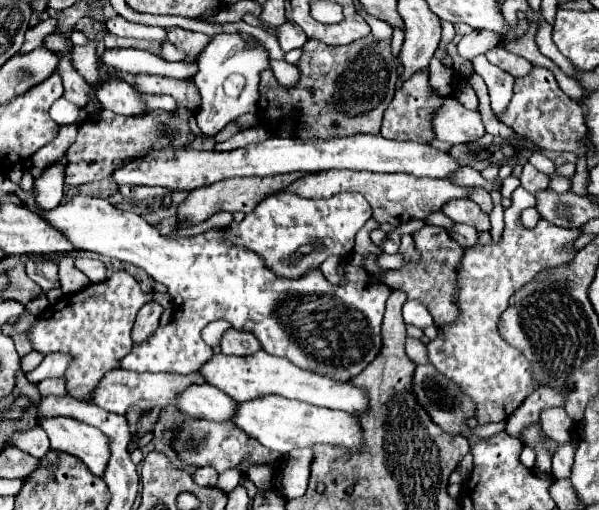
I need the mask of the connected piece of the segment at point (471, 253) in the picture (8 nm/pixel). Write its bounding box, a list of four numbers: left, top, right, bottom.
[427,186,579,425]

